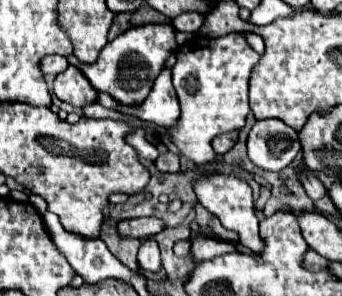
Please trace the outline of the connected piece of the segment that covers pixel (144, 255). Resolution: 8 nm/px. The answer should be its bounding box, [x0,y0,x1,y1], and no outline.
[137,241,161,273]

